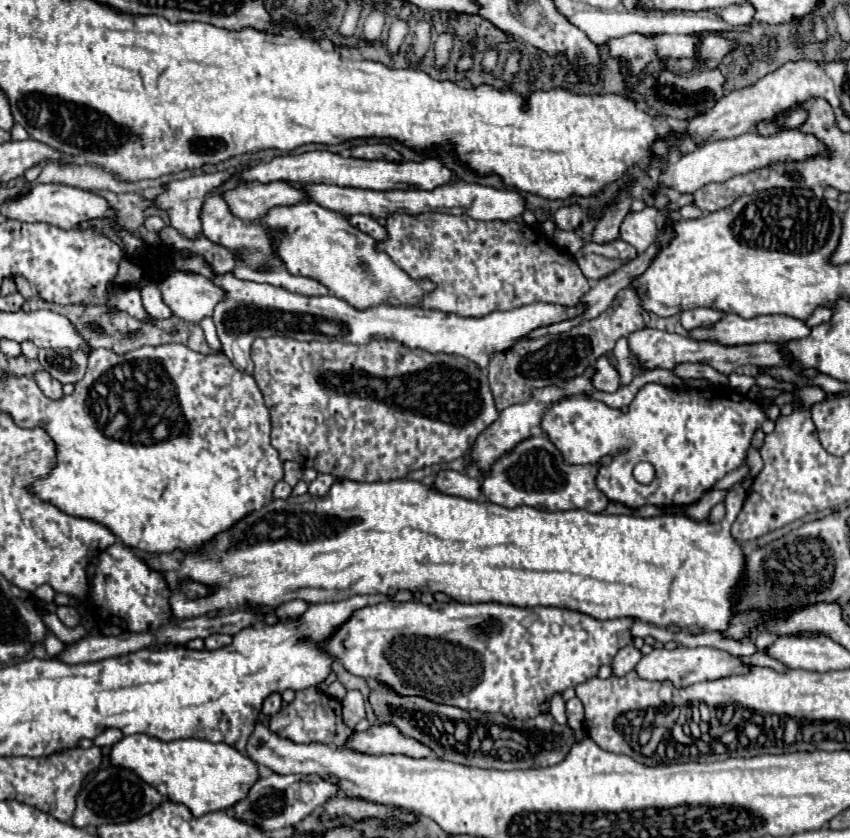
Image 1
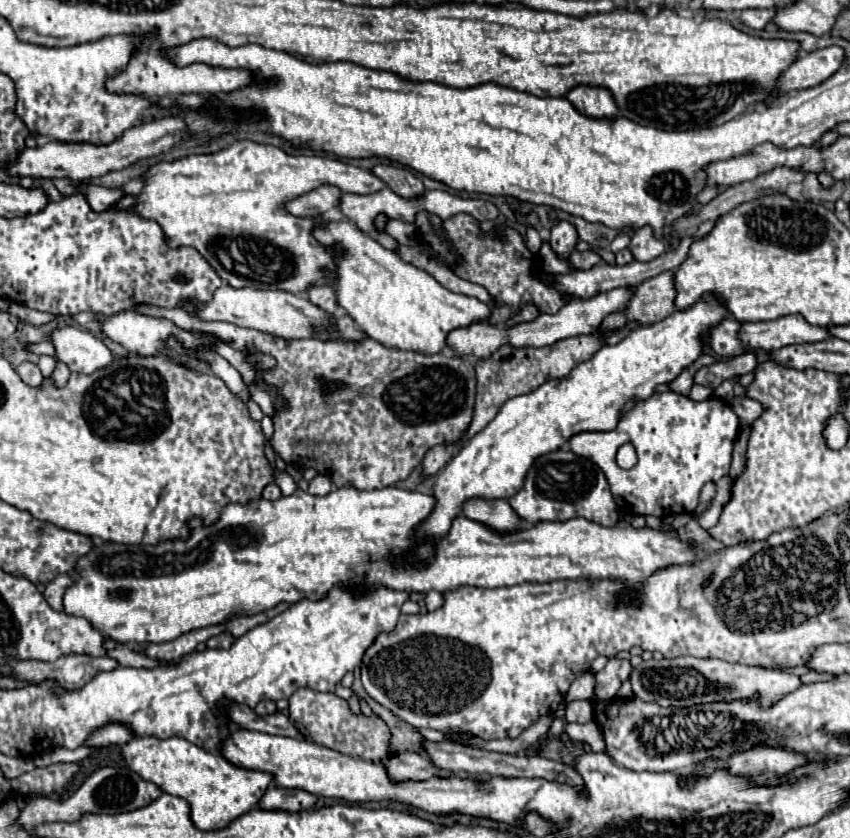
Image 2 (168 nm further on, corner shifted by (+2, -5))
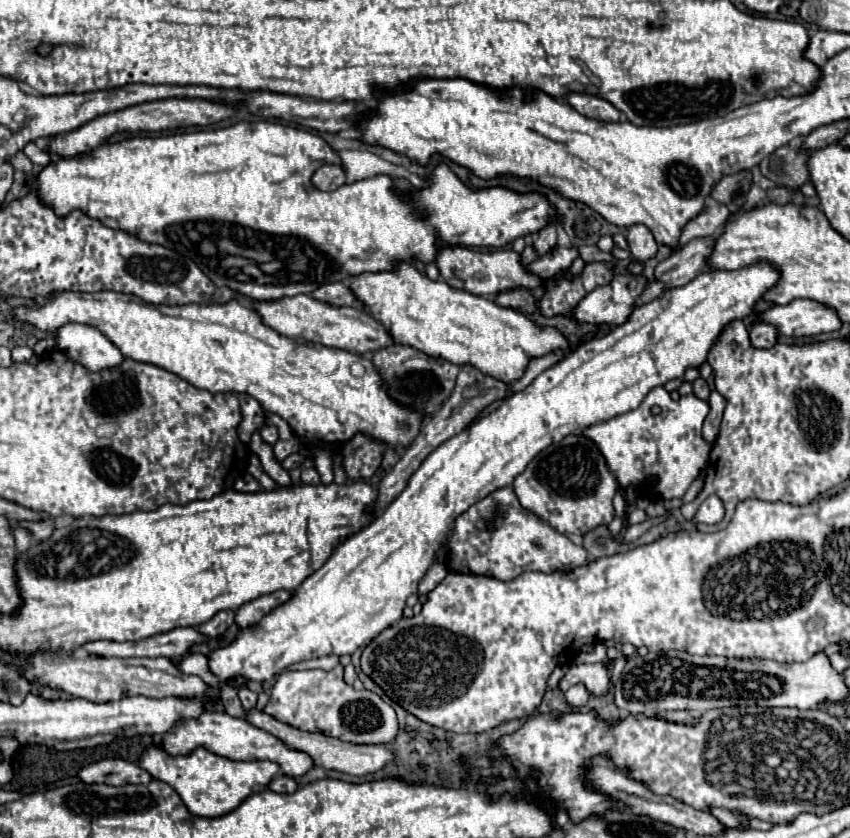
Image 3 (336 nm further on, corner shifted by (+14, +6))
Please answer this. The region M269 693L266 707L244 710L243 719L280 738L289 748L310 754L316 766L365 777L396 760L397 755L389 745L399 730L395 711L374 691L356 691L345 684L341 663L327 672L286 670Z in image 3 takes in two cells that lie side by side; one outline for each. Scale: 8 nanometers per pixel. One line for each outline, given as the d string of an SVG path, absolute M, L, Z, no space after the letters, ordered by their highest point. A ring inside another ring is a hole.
M339 663L328 670L286 670L269 690L270 701L264 712L300 730L321 732L353 744L387 744L398 734L395 711L385 700L367 689L356 691L345 684Z
M256 708L244 710L243 719L257 728L266 730L269 734L280 738L286 746L294 750L303 750L310 754L316 766L326 768L327 770L338 770L338 772L365 777L385 769L386 765L394 763L397 758L392 747L387 744L353 744L344 742L342 739L334 738L321 732L310 732L300 730L291 724L280 722L274 716L270 716L264 710L256 710Z

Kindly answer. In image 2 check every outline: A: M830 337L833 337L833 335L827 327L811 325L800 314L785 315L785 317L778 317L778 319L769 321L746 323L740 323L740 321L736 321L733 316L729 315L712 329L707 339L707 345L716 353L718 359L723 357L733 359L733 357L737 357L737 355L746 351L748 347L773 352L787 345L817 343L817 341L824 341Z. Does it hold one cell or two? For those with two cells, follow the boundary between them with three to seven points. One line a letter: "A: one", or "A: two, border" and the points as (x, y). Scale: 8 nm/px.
A: two, border (743, 323), (738, 329), (738, 337), (746, 348)

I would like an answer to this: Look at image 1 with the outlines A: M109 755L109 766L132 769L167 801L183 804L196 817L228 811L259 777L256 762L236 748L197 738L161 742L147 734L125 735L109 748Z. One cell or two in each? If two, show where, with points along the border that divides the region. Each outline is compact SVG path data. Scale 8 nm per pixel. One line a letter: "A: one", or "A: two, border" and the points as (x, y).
A: one

